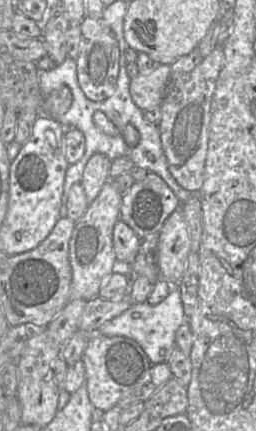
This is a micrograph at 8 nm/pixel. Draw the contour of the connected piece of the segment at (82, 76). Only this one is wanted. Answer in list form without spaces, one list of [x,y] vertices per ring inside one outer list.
[[[86,16],[81,24],[81,41],[75,58],[78,83],[86,97],[101,102],[113,95],[119,74],[119,43],[103,18]]]

